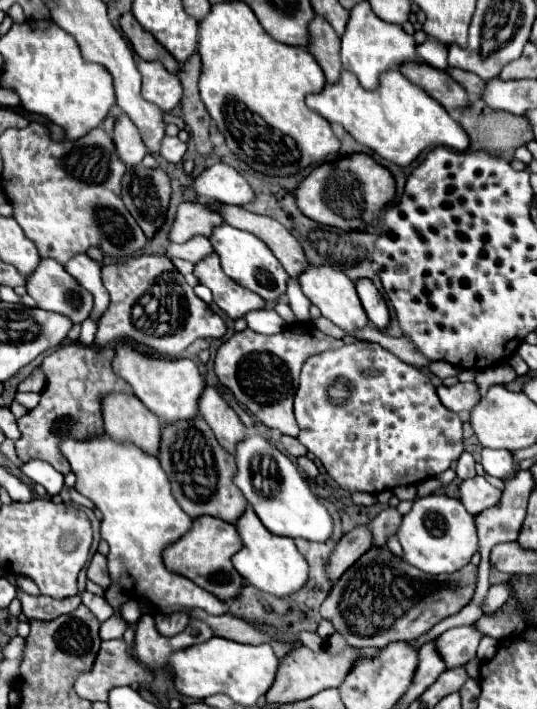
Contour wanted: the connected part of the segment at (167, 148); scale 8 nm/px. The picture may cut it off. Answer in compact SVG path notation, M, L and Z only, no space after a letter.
M167 134L163 136L163 140L161 140L161 156L165 160L179 162L179 160L183 160L185 152L187 152L187 144L181 142L177 136L167 136Z

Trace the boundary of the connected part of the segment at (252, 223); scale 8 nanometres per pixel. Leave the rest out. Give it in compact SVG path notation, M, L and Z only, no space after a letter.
M225 206L223 218L235 228L241 228L259 236L271 248L271 252L279 258L279 262L283 264L289 276L297 278L311 266L297 238L287 228L283 228L277 220L247 212L245 208L239 208L239 206Z

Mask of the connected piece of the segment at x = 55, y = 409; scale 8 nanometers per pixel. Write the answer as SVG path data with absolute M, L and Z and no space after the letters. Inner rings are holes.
M67 344L55 350L53 354L45 356L41 366L47 376L47 384L41 392L41 402L37 408L29 410L23 418L17 420L21 438L15 440L15 450L23 462L31 458L47 460L55 470L67 474L71 468L67 464L67 458L59 450L59 442L63 442L69 436L77 440L89 440L105 434L101 398L111 392L133 394L131 386L113 374L111 370L113 358L115 350L111 346L93 348L83 344Z

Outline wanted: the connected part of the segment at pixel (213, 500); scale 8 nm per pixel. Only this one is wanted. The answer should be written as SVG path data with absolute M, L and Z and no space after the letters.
M201 416L189 422L163 426L159 462L171 480L175 500L191 518L213 516L233 524L243 516L245 508L249 506L247 498L233 484L233 478L237 474L235 458L219 446L215 434L209 430Z

